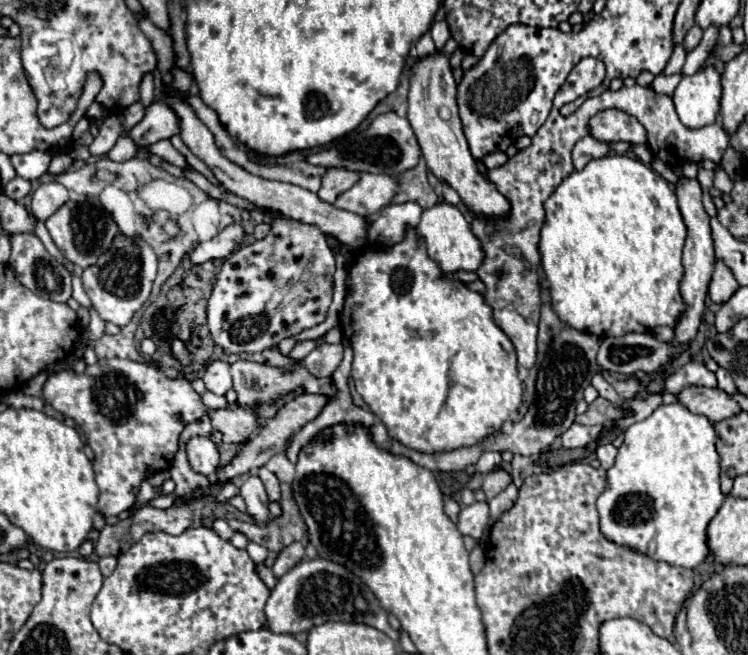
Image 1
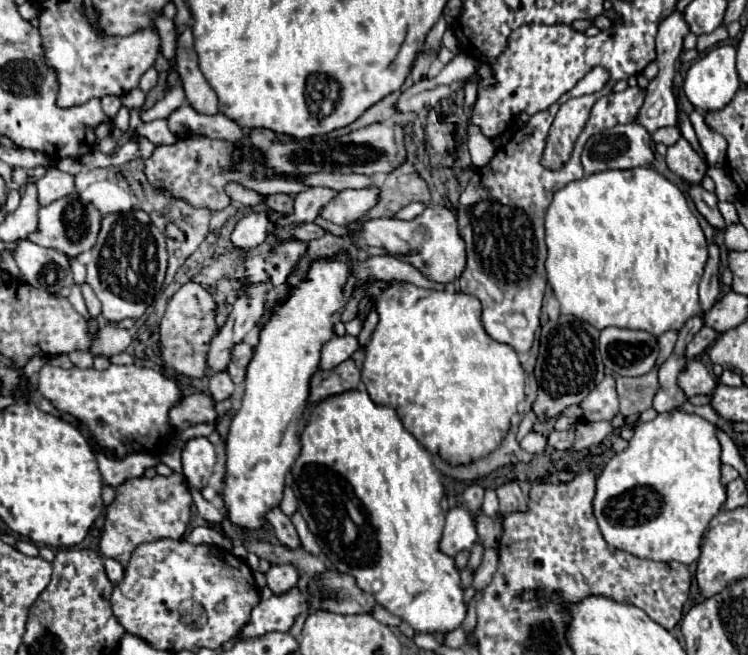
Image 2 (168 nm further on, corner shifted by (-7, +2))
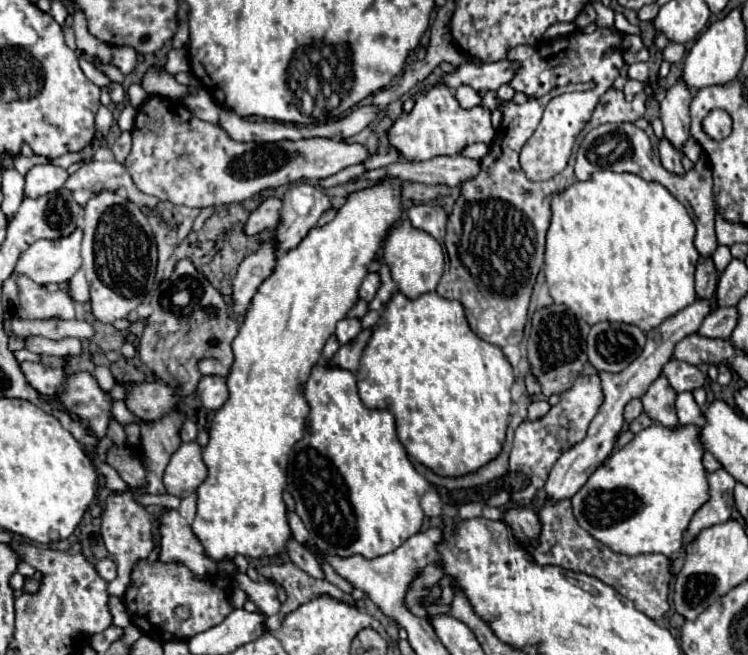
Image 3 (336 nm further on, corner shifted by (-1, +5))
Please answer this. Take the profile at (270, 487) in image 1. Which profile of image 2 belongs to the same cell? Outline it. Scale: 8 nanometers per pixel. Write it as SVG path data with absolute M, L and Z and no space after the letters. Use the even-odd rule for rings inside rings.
M285 486L283 500L281 500L279 508L281 508L281 510L287 514L287 516L291 516L291 514L297 510L297 498L295 498L295 494L293 494L293 490L291 490L289 486Z

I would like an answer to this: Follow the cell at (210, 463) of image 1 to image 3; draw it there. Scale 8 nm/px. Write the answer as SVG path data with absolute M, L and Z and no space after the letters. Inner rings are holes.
M181 443L165 467L163 485L169 495L183 499L197 491L197 487L205 481L205 475L207 467L201 459L201 447L197 443Z

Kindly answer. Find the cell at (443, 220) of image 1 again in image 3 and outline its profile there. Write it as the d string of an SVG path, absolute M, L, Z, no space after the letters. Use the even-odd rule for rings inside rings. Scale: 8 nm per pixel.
M401 221L399 225L395 225L391 229L391 233L385 239L383 245L383 259L391 269L391 277L397 283L399 291L409 297L409 299L417 299L423 293L435 291L441 275L443 275L443 267L445 267L445 257L443 257L443 247L439 241L435 241L429 233L419 231L415 227L411 227L409 221Z

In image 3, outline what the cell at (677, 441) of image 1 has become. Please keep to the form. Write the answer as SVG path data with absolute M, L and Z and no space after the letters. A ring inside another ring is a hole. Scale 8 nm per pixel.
M651 425L635 435L631 443L615 451L571 497L573 515L577 523L591 533L597 541L621 555L661 553L673 557L681 551L683 531L687 529L695 511L709 499L707 473L701 463L703 447L699 443L699 429L695 425L681 425L667 429L663 425Z

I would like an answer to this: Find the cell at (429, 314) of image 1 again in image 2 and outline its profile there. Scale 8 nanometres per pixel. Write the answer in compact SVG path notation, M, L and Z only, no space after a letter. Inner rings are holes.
M389 280L385 282L387 288L379 290L379 294L373 298L375 300L375 310L379 314L379 322L371 334L371 340L369 344L365 346L365 360L363 360L363 372L361 372L361 380L371 396L371 400L375 404L383 404L383 406L391 406L397 410L405 430L409 430L417 442L421 446L425 446L429 452L437 452L441 454L443 460L447 462L453 462L453 464L465 464L465 462L471 462L471 460L477 460L489 452L493 452L503 436L507 434L509 430L509 420L511 416L517 412L517 404L525 398L525 372L521 368L521 362L519 362L519 356L517 352L507 346L507 344L501 344L501 342L495 342L485 330L483 330L483 324L481 324L481 302L475 298L475 296L469 296L469 294L463 294L463 292L447 292L447 290L427 290L427 288L421 288L421 286L415 286L407 280Z

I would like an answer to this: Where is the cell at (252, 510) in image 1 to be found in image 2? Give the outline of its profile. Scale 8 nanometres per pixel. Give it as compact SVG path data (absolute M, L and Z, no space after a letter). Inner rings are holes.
M271 508L267 514L265 514L267 522L273 526L275 530L275 536L281 544L289 546L289 548L297 548L299 546L299 536L295 532L295 526L291 524L291 518L285 516L279 508Z

